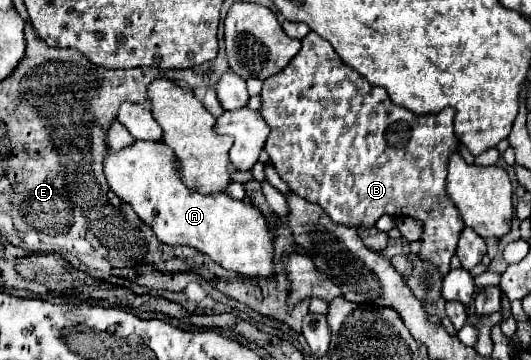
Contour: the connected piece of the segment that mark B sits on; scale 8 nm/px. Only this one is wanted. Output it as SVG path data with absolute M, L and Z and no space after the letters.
M309 32L301 44L299 54L289 62L289 66L267 78L259 94L259 114L271 128L265 152L269 154L281 180L307 202L319 204L333 222L343 226L373 226L383 214L421 220L423 248L419 254L429 258L445 276L449 272L449 260L457 248L459 232L463 230L463 222L445 194L447 158L457 146L457 138L453 134L455 110L447 108L439 114L417 116L393 104L383 88L371 86L355 70L343 64L333 46L319 34Z

